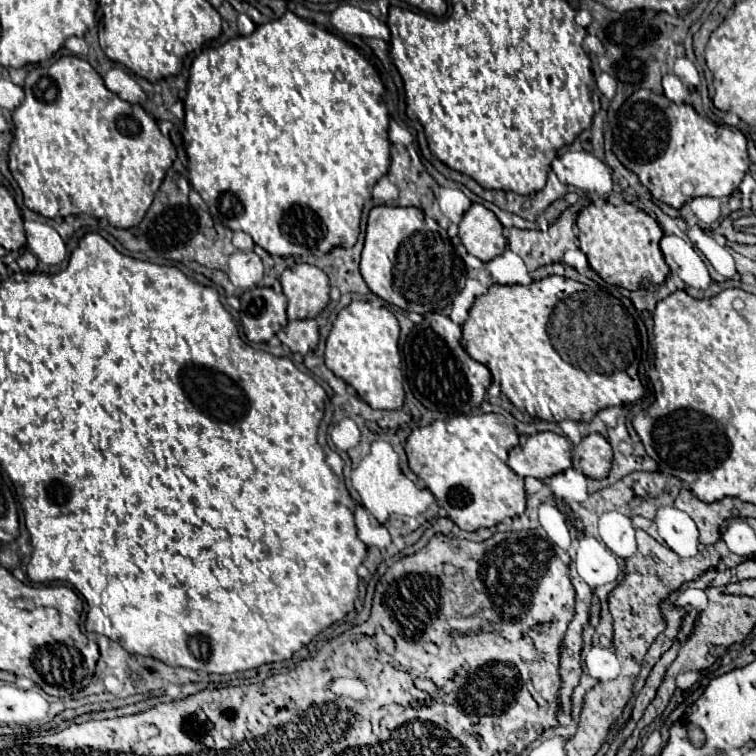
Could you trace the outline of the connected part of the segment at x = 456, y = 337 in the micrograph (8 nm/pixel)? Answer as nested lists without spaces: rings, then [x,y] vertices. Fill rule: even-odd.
[[[431,313],[425,315],[423,323],[415,325],[405,339],[403,359],[407,381],[413,395],[431,411],[441,411],[447,415],[473,413],[491,385],[491,373],[485,365],[473,361],[461,347],[461,327],[449,317]]]

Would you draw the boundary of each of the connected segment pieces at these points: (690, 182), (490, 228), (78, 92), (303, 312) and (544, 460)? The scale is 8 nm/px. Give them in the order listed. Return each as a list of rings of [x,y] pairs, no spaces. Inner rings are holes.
[[[649,89],[635,91],[617,111],[617,125],[613,129],[613,153],[627,169],[639,177],[653,199],[663,201],[675,209],[693,197],[729,197],[739,187],[751,165],[747,155],[747,139],[741,131],[719,127],[703,119],[691,105],[677,105]]]
[[[475,203],[459,223],[459,239],[467,253],[481,261],[491,261],[505,253],[507,241],[503,237],[503,225],[493,211]]]
[[[65,55],[65,57],[61,57],[59,61],[55,61],[49,67],[35,67],[33,71],[29,71],[27,79],[25,79],[25,85],[23,85],[23,91],[25,91],[25,99],[13,111],[13,117],[11,117],[13,119],[13,139],[11,139],[11,149],[9,149],[9,169],[11,169],[15,181],[19,183],[21,191],[23,191],[23,203],[25,203],[25,207],[29,207],[31,211],[35,211],[35,213],[39,213],[39,215],[43,215],[47,219],[85,213],[85,215],[91,215],[91,217],[97,217],[97,219],[107,219],[111,225],[123,227],[123,229],[139,225],[141,219],[143,219],[143,215],[145,215],[145,211],[153,203],[153,197],[155,197],[159,185],[163,183],[163,177],[165,177],[167,169],[171,167],[171,163],[177,157],[171,139],[165,137],[159,131],[157,121],[141,105],[127,103],[127,101],[119,99],[115,93],[111,93],[105,87],[103,77],[87,61],[83,61],[83,59],[75,57],[75,55]]]
[[[309,263],[289,267],[281,275],[283,293],[289,299],[287,317],[289,320],[313,319],[329,303],[329,277]]]
[[[543,431],[527,437],[523,445],[511,449],[507,465],[519,477],[531,475],[543,481],[571,467],[571,451],[573,445],[567,437]]]

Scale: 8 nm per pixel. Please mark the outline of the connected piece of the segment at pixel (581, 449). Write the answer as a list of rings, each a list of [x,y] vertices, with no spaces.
[[[591,433],[583,437],[583,441],[575,447],[575,455],[579,457],[579,467],[585,477],[605,479],[611,469],[611,445],[599,433]]]

